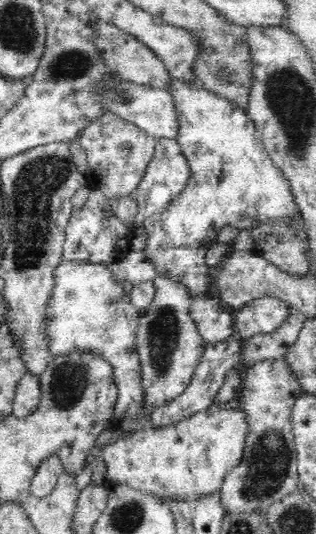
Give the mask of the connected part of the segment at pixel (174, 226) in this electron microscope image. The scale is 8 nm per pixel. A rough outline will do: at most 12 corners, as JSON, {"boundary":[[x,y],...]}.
{"boundary":[[171,77],[184,189],[144,221],[159,274],[297,207],[244,107]]}

